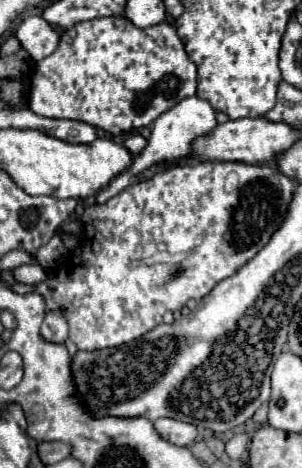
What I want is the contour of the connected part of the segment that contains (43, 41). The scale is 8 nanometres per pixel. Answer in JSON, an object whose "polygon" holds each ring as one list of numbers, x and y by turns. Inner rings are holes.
{"polygon":[[29,17,25,19,17,29,17,39,21,41,21,47,35,59,49,57,61,41,61,33,57,33,43,17]]}

